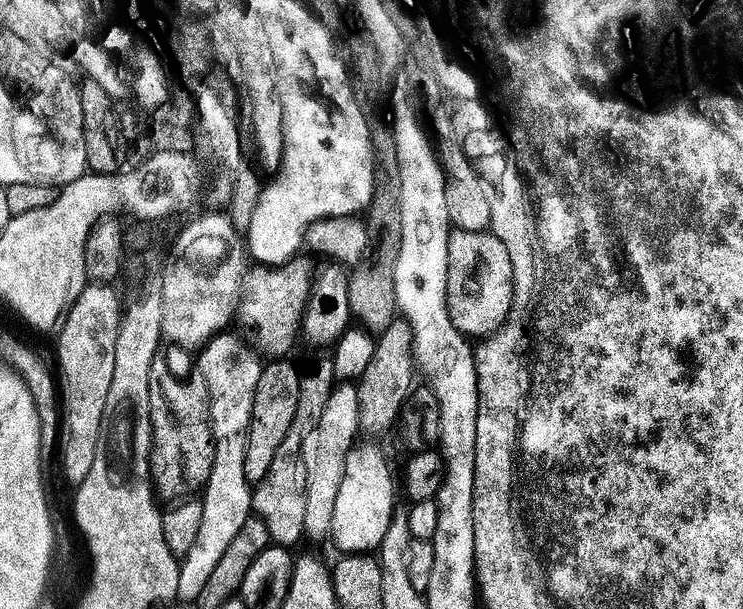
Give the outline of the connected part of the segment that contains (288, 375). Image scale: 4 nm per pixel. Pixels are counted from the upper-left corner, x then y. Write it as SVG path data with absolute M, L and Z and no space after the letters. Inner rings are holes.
M276 358L265 363L262 378L258 382L258 394L254 394L254 414L250 422L246 446L246 478L253 486L262 483L272 473L274 458L278 458L278 450L282 450L282 442L286 442L293 435L293 425L284 424L283 418L280 417L287 412L292 418L298 414L302 372L290 361L291 359L288 358Z

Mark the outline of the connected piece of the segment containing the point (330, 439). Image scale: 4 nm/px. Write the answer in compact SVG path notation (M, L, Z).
M339 383L330 396L322 419L301 441L301 459L304 460L307 486L305 535L320 542L327 541L333 528L334 509L346 474L346 461L360 438L359 392L353 383Z

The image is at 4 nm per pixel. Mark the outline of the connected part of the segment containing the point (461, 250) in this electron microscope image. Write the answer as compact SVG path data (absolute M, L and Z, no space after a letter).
M453 229L447 244L446 310L455 328L469 339L492 338L503 329L513 306L513 262L506 244L494 234Z

